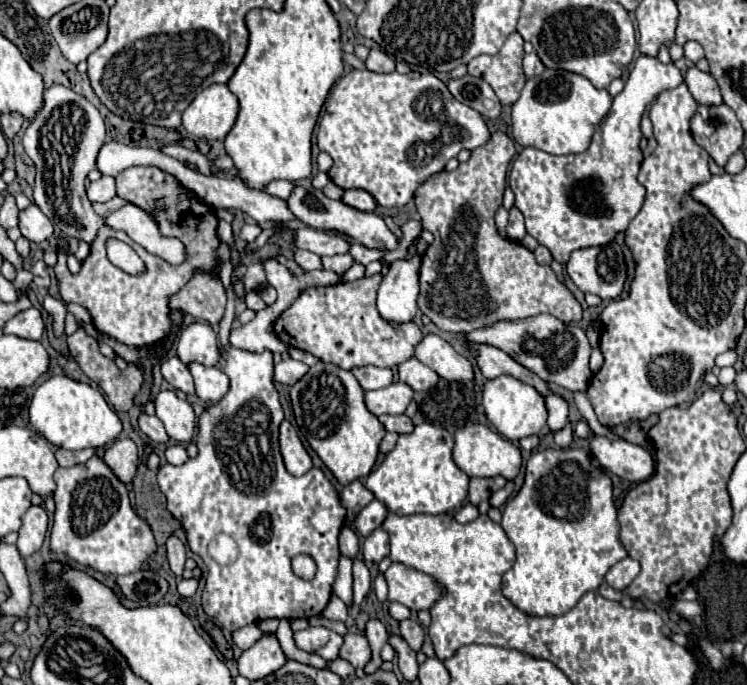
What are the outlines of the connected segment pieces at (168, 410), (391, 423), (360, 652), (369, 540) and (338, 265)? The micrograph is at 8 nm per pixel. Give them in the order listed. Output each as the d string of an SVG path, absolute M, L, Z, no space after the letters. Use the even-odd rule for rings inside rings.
M163 390L155 398L155 408L157 418L165 424L165 430L171 440L175 440L177 444L189 444L193 440L197 416L187 400L179 400L175 392Z
M399 414L399 416L379 416L379 422L389 430L389 432L397 432L397 434L409 434L413 432L413 422L409 416Z
M347 632L343 636L343 646L339 648L339 658L347 660L355 668L363 668L367 660L371 660L371 648L367 648L365 636Z
M377 528L363 542L363 558L381 562L385 556L389 556L389 536L387 532L383 532L383 528Z
M335 254L335 256L323 256L323 268L325 270L331 270L331 272L337 272L337 274L345 274L353 264L353 256L351 254Z

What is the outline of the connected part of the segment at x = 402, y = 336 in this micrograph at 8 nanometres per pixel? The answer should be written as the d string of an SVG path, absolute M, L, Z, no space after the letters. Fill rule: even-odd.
M375 274L349 284L309 288L275 320L275 334L285 344L297 346L303 352L309 352L323 362L333 362L345 370L369 364L393 368L413 356L423 334L415 322L387 324L387 320L379 316L375 308L379 282L381 274Z

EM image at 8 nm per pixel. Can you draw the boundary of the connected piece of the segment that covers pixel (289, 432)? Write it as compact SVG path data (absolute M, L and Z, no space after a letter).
M283 420L281 428L279 428L279 448L281 448L281 456L285 460L285 468L293 476L303 476L307 470L311 470L313 464L311 464L307 450L301 444L298 430L287 420Z

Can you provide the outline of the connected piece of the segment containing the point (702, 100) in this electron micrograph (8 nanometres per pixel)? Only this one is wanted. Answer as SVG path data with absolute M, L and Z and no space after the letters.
M695 66L685 74L685 84L689 86L689 92L693 94L693 98L699 102L699 104L705 104L705 106L719 106L723 104L723 98L721 98L721 92L719 92L719 86L715 84L715 78L707 72L701 72L697 70Z

